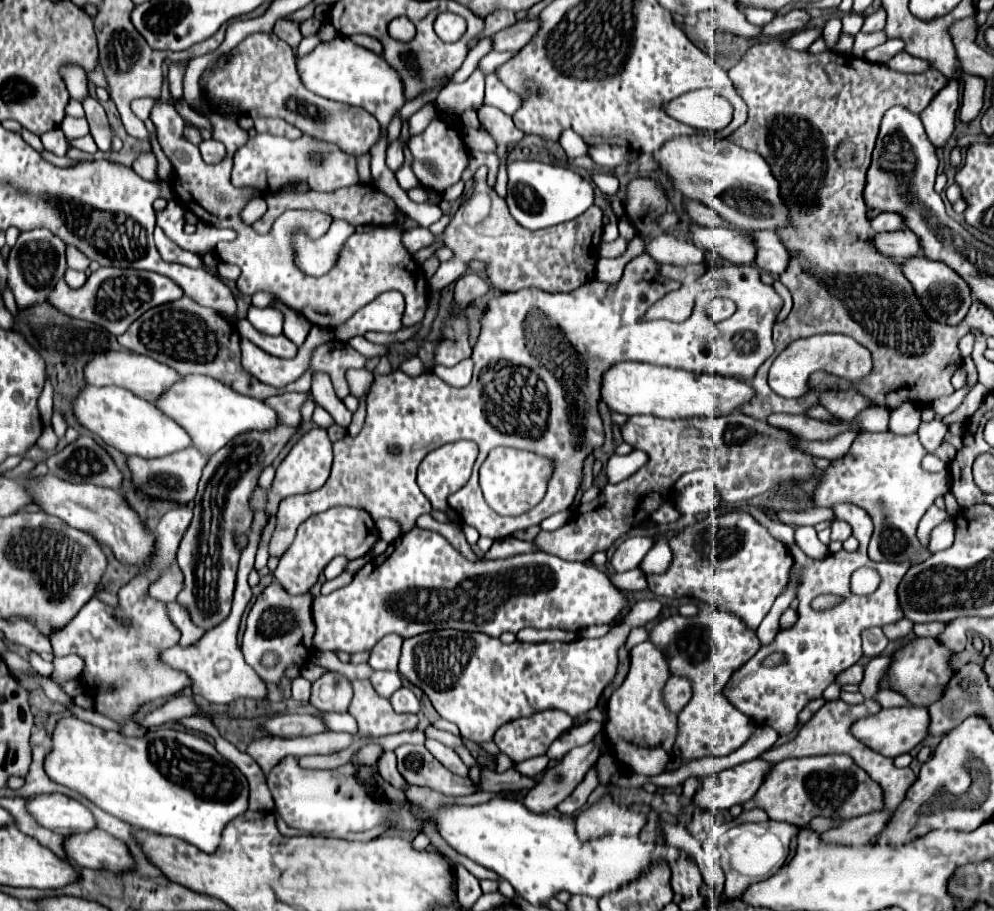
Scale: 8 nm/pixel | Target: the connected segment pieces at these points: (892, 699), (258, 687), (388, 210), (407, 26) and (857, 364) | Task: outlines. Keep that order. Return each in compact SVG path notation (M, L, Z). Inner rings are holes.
M878 691L874 698L882 708L905 707L910 705L905 697L894 691Z
M249 535L249 543L241 553L241 561L239 561L239 573L237 573L237 587L235 587L235 599L233 599L233 609L229 613L229 617L219 623L217 627L209 629L203 637L201 643L197 643L197 647L171 647L165 653L161 653L161 660L165 662L171 669L183 671L189 679L191 679L191 691L193 695L201 695L203 699L207 699L209 703L217 703L217 705L229 705L237 699L253 699L253 701L267 701L267 687L265 683L257 677L257 673L241 659L241 651L237 645L237 631L239 631L239 621L241 615L247 607L247 603L251 601L253 593L251 587L247 583L247 575L253 569L253 561L255 561L255 551L259 545L259 535Z
M359 183L353 187L345 187L341 191L333 191L333 193L319 193L316 191L307 191L305 193L283 193L279 191L277 195L265 195L265 201L269 205L267 213L255 221L251 227L257 233L267 233L269 227L273 225L273 221L283 213L290 209L307 209L321 211L331 215L333 219L343 219L355 227L359 225L391 225L393 223L393 211L395 211L395 203L391 197L387 197L385 193L381 193L375 185L371 183Z
M397 17L389 23L389 33L391 37L395 39L401 39L401 41L409 41L413 35L415 35L415 27L405 19L405 17Z
M835 333L797 339L791 343L791 347L787 347L779 355L779 361L781 363L777 367L771 367L771 389L781 397L793 397L793 399L803 397L805 393L811 391L809 377L815 371L823 371L823 373L835 375L839 379L847 379L851 383L865 379L873 371L873 361L871 361L869 349L863 347L861 343L857 343L853 337L835 335ZM783 361L785 361L785 369L783 369ZM775 369L781 369L781 371L775 371Z

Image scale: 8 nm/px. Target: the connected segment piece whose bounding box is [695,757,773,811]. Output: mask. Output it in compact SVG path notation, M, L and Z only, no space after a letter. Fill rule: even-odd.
M757 757L713 777L697 777L701 787L695 793L695 803L713 811L729 809L735 803L745 803L755 797L771 769L773 763Z

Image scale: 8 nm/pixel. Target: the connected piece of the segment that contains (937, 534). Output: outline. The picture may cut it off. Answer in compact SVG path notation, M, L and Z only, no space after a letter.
M947 517L943 523L939 523L933 533L931 533L931 543L929 543L929 551L937 553L941 549L949 549L953 545L955 539L955 517Z

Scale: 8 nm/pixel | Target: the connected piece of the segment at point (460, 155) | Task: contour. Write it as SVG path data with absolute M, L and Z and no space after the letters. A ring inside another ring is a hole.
M441 117L431 119L429 127L421 135L417 135L417 137L413 137L409 141L409 151L415 157L415 161L413 161L413 173L415 173L415 177L419 179L419 183L423 187L427 187L431 191L437 191L437 193L443 193L447 187L455 185L461 179L461 175L467 171L467 167L469 167L469 151L467 151L467 145L463 141L461 131L455 129L455 127L451 127ZM423 161L433 161L439 167L439 177L433 175L431 171L427 171L427 167L423 165Z

